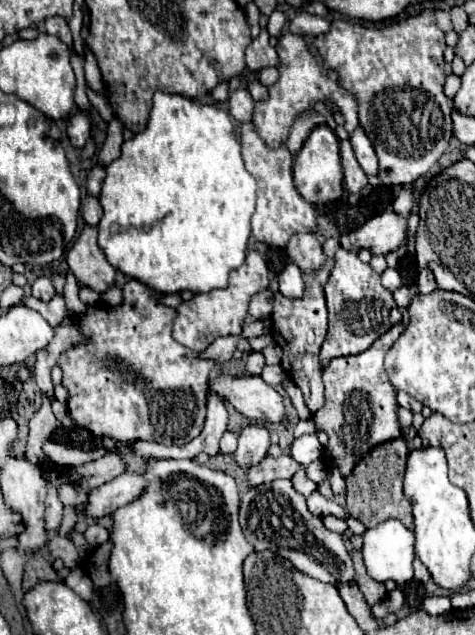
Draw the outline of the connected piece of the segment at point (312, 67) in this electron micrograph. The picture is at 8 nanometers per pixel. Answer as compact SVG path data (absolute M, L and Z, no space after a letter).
M283 35L277 45L279 53L279 81L269 87L269 95L263 101L255 101L253 107L253 125L255 131L261 135L261 139L269 147L281 147L293 123L305 113L305 111L315 111L315 103L331 103L337 111L343 113L345 117L344 127L353 133L357 127L357 99L351 91L343 89L337 81L331 81L325 73L319 59L311 53L307 41L301 35Z

